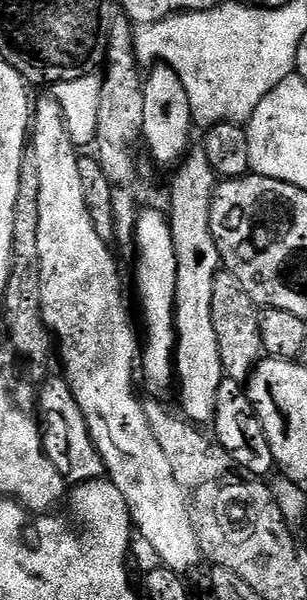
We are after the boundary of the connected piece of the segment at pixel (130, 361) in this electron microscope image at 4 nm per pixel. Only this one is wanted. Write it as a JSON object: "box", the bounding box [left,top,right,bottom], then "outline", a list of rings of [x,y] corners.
{"box":[29,97,201,573],"outline":[[[46,97],[39,104],[37,102],[34,104],[33,122],[30,124],[29,132],[29,150],[37,153],[37,165],[39,166],[39,172],[41,172],[41,197],[37,197],[39,220],[37,224],[37,253],[41,257],[41,313],[43,314],[47,330],[51,332],[54,342],[57,344],[58,358],[59,355],[63,358],[63,367],[67,370],[65,372],[67,384],[71,387],[71,392],[77,401],[77,405],[81,405],[81,413],[85,417],[85,425],[89,425],[89,433],[91,434],[93,445],[97,445],[97,453],[101,453],[101,461],[103,462],[106,478],[110,479],[113,485],[117,485],[117,489],[121,489],[121,493],[125,497],[125,505],[129,509],[131,522],[137,535],[153,545],[162,566],[180,573],[188,573],[187,571],[193,570],[198,563],[201,563],[197,533],[189,521],[187,502],[181,493],[181,485],[177,485],[177,477],[173,477],[173,469],[169,465],[169,457],[165,457],[165,453],[161,450],[161,445],[157,445],[157,439],[153,437],[153,431],[149,429],[149,421],[145,417],[143,403],[141,399],[135,396],[135,375],[137,379],[136,367],[137,360],[141,355],[141,339],[140,336],[139,339],[135,336],[135,327],[131,324],[130,317],[127,316],[126,305],[123,304],[123,287],[119,284],[119,267],[115,264],[114,257],[111,256],[112,248],[105,241],[101,241],[100,237],[97,237],[96,230],[93,229],[93,220],[89,217],[89,210],[85,207],[84,192],[81,186],[80,174],[78,173],[78,161],[81,155],[73,145],[73,141],[69,139],[66,121],[63,119],[62,107],[55,98]]]}

